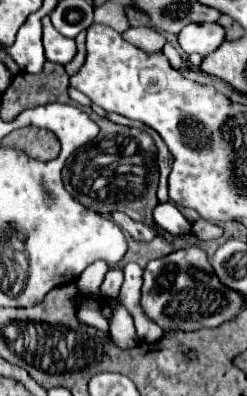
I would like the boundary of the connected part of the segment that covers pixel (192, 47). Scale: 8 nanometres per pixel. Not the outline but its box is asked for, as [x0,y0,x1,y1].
[179,23,223,55]

